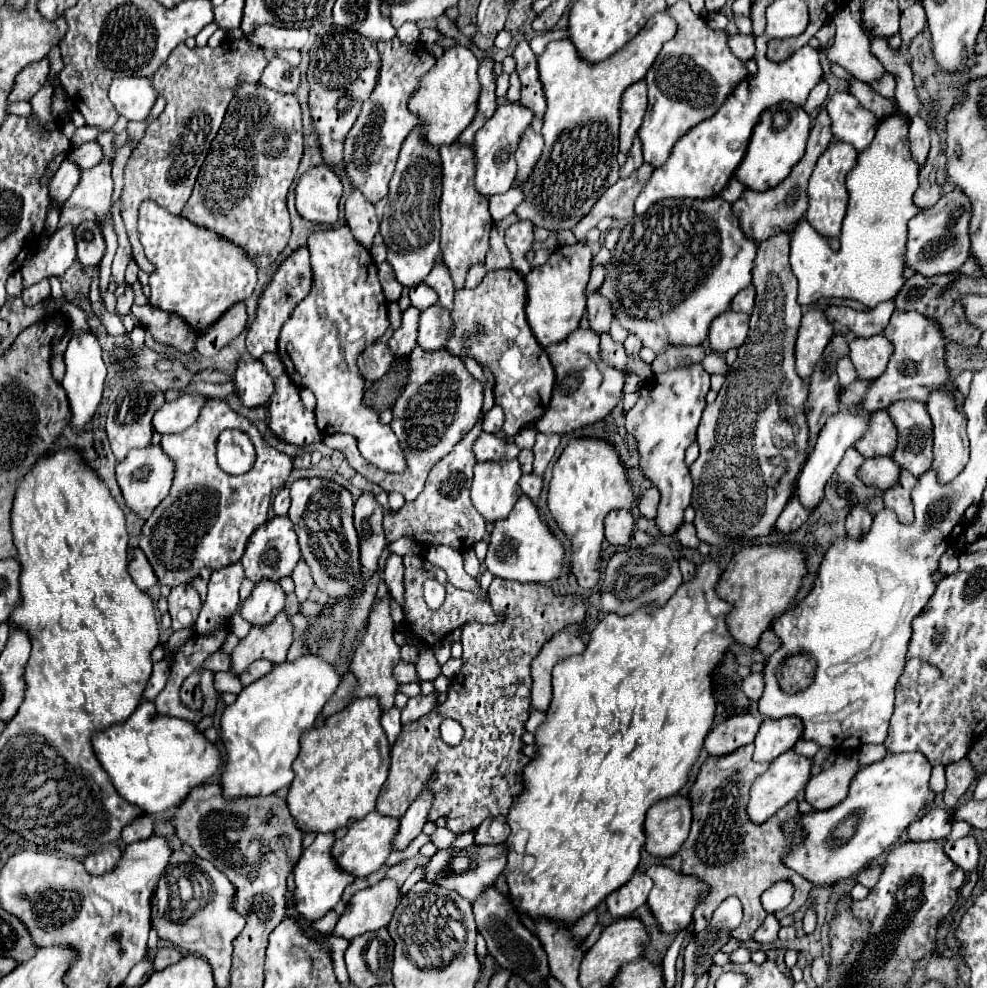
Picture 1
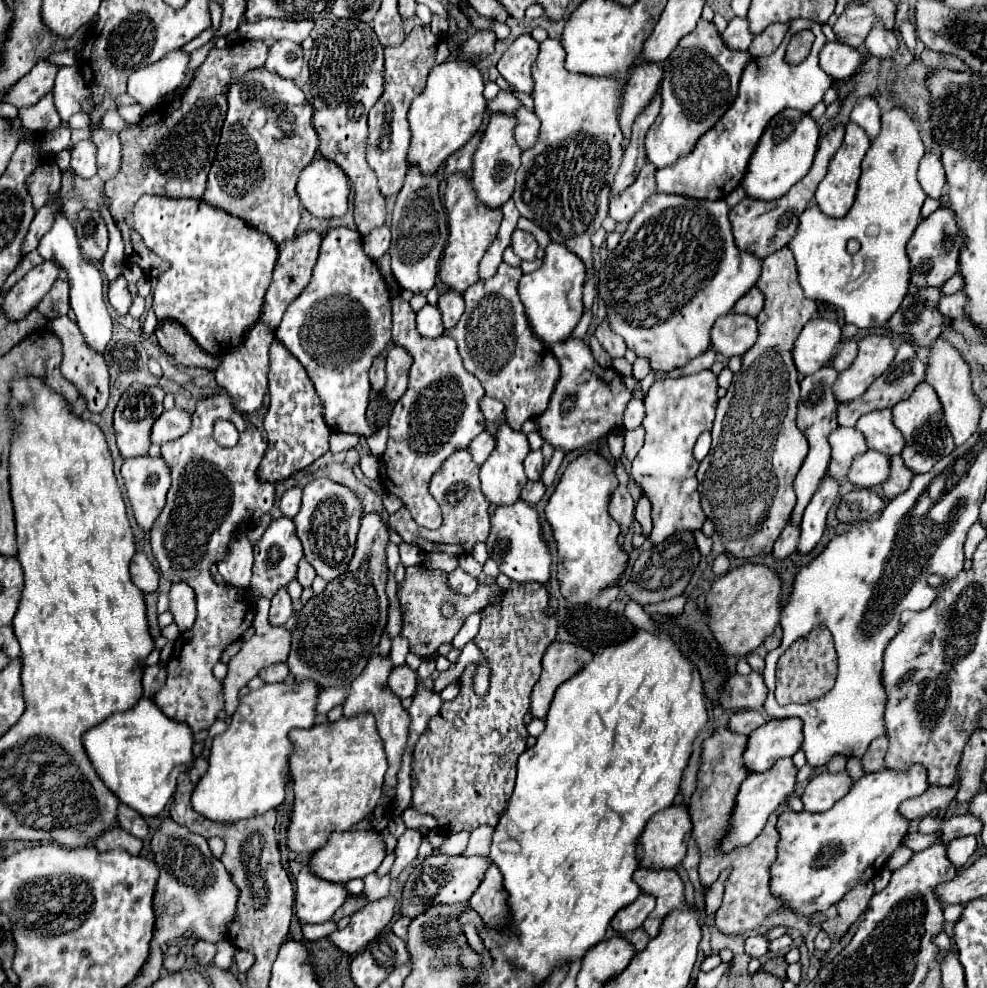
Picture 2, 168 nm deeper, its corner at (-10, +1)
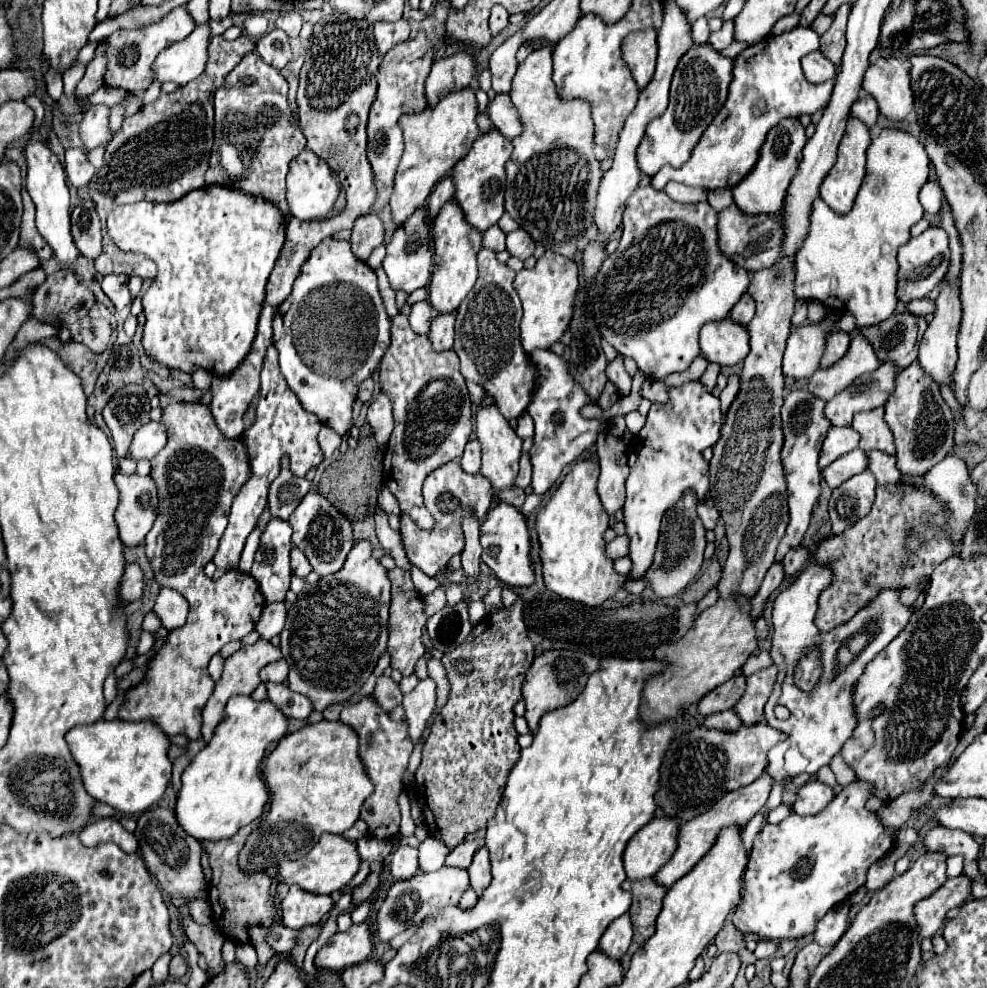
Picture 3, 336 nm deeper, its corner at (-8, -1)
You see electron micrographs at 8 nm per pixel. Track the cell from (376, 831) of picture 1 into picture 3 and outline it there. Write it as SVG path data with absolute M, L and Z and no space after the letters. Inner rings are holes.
M322 834L318 844L306 856L294 862L278 864L276 880L286 884L296 884L312 894L332 894L340 890L344 884L348 884L358 872L358 868L360 868L360 854L356 842L350 842L344 836L336 836L336 834Z

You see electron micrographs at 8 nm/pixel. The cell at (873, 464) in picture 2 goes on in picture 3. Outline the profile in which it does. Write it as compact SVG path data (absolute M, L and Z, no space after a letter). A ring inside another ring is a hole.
M854 450L846 456L840 456L838 460L834 460L834 464L830 464L828 468L822 470L822 478L826 480L826 484L830 488L838 488L842 482L850 480L852 476L864 472L868 466L868 456L862 450Z

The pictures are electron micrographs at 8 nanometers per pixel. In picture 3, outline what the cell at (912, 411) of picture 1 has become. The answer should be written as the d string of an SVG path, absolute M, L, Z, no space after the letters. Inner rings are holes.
M918 362L910 364L896 376L894 392L886 402L886 424L894 434L898 470L904 474L926 474L934 464L938 464L954 448L954 422L948 404L944 402L938 384L922 372Z

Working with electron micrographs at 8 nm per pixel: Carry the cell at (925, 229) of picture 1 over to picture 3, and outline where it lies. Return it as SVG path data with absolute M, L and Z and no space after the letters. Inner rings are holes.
M930 226L918 238L910 238L898 250L898 300L910 302L916 298L926 298L928 292L944 278L950 266L950 248L948 248L948 234L940 226Z

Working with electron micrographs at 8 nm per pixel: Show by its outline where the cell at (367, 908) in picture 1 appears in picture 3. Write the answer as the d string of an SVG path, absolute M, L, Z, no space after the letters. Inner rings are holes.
M352 924L346 932L336 932L326 946L314 956L314 964L322 970L344 970L358 962L368 960L372 954L370 926Z

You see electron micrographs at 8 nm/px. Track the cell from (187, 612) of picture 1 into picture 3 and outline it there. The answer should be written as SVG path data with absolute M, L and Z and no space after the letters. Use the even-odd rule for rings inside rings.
M162 588L152 612L160 618L160 622L166 630L172 630L172 628L180 628L186 622L188 604L182 594L178 594L170 588Z

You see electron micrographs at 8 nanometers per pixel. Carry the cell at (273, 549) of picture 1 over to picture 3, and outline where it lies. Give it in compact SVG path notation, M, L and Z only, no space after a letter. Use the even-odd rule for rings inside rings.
M272 518L262 532L250 574L258 582L266 604L284 600L290 590L290 536L292 526L280 518Z

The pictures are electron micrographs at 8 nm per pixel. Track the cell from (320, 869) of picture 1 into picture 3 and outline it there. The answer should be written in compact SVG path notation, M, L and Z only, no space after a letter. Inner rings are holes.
M290 886L288 894L280 902L280 920L288 928L304 928L318 924L330 910L332 910L332 898L310 894L304 890L298 890L298 886Z

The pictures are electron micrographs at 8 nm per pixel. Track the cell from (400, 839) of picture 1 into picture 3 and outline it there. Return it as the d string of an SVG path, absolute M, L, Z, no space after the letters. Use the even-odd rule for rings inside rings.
M398 846L390 860L390 874L396 880L406 880L418 872L418 850L410 846Z

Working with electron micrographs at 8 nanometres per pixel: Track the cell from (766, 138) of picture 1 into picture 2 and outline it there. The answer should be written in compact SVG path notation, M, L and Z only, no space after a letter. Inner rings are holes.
M794 108L776 114L776 118L772 118L772 122L766 126L756 146L756 152L750 158L748 172L742 182L746 194L756 200L776 200L784 196L790 190L790 186L794 186L808 174L818 150L818 138L820 128L810 114L804 114Z

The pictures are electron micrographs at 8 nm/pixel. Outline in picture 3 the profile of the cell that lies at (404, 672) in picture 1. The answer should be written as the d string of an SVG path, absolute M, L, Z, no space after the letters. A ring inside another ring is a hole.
M388 676L378 678L372 696L378 702L378 706L382 706L384 712L392 712L392 708L396 708L402 702L402 692L400 692L398 682L394 682Z

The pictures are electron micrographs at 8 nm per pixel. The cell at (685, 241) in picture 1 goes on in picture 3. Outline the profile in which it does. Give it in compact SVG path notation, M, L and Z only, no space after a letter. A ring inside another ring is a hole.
M640 184L628 198L622 212L624 232L620 246L604 260L592 288L592 298L602 338L624 358L632 358L646 378L664 380L674 372L684 372L700 354L700 328L706 322L726 318L750 284L750 272L720 254L716 222L718 212L708 202L674 202L668 194L654 190L650 184Z

